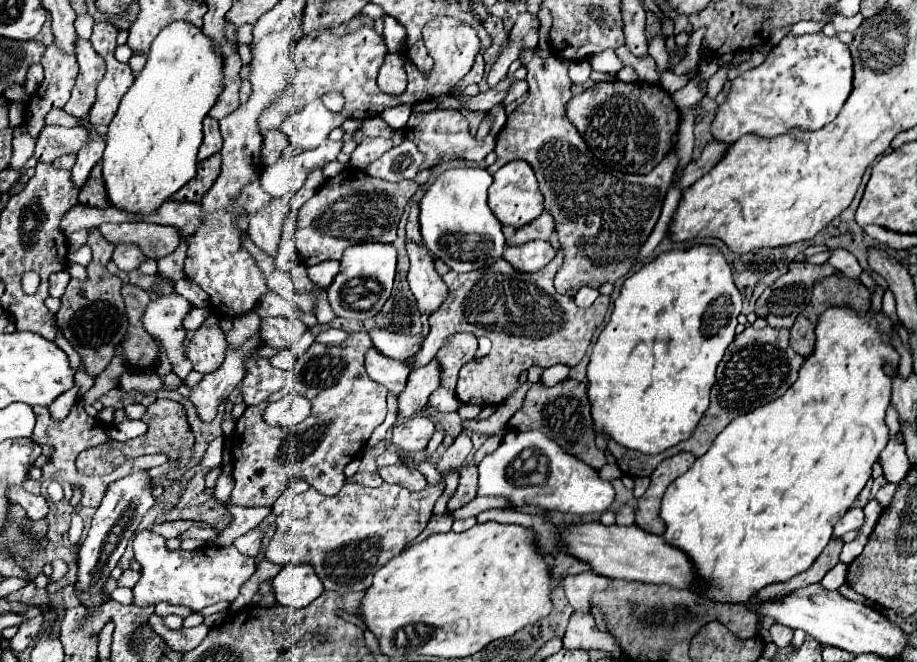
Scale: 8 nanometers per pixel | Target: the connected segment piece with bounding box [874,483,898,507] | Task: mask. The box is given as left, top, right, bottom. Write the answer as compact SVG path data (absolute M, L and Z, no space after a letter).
M886 483L886 485L882 485L882 487L880 487L880 491L874 495L874 499L876 499L882 507L886 507L886 505L890 503L890 499L892 499L892 495L894 495L896 487L898 487L898 485L894 485L894 483Z

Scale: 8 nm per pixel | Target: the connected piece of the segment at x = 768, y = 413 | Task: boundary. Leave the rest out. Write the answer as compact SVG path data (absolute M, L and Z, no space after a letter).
M830 307L824 311L824 315L818 321L816 327L816 349L814 353L804 361L800 375L796 383L776 399L774 403L768 403L764 407L754 409L752 413L746 413L738 419L734 419L712 443L712 447L694 461L694 465L680 475L668 489L666 495L662 497L662 507L660 507L660 517L666 523L666 533L664 539L668 545L674 545L686 553L686 557L694 563L694 571L706 579L706 583L714 583L714 591L706 591L708 601L716 603L748 603L762 587L770 583L782 583L786 579L792 579L794 575L806 571L816 557L824 551L828 541L832 539L832 529L836 521L850 509L852 501L858 497L866 481L870 479L872 465L876 463L880 451L888 443L888 427L884 423L886 407L890 403L890 389L892 389L892 379L884 373L884 361L890 361L898 365L898 353L894 351L890 343L890 331L892 323L884 313L878 315L862 315L858 317L854 311L848 311L846 307Z

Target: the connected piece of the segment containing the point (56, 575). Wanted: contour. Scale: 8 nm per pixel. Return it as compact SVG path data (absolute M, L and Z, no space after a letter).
M60 559L54 560L52 563L53 572L50 575L50 582L48 585L62 579L68 572L68 565Z

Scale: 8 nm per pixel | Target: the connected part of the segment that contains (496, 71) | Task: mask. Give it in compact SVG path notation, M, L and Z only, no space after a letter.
M522 13L508 33L508 45L500 51L496 63L492 65L486 77L488 85L494 87L500 79L504 79L508 75L508 67L522 55L522 51L536 47L538 47L538 21L532 19L532 15Z

